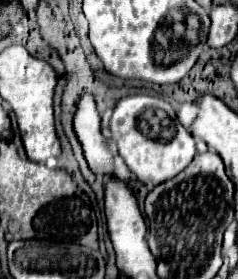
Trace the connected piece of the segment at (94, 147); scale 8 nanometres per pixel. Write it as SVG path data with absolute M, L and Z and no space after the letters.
M82 95L74 117L74 131L84 147L84 155L90 169L96 175L114 175L112 155L106 149L106 141L102 137L100 127L100 115L96 111L94 99L90 95Z

